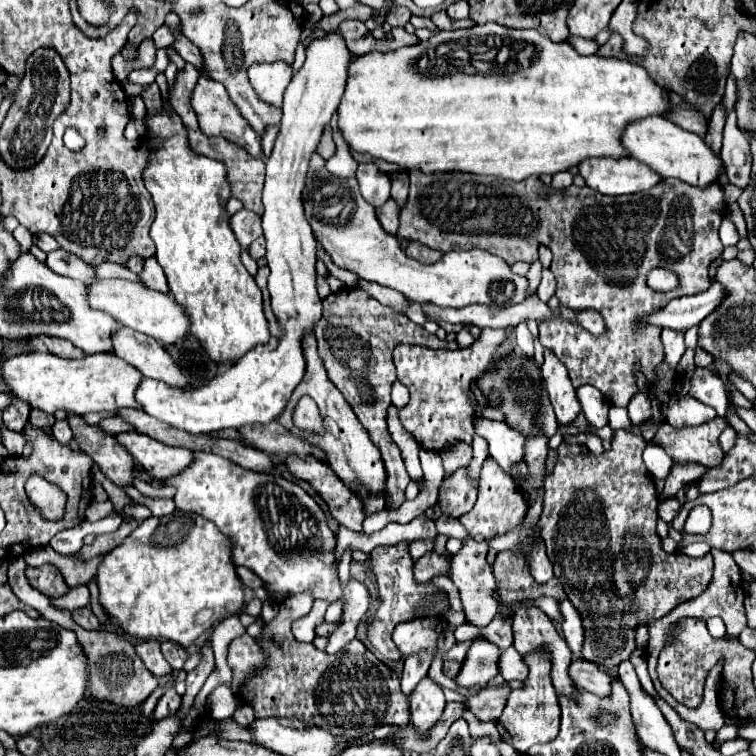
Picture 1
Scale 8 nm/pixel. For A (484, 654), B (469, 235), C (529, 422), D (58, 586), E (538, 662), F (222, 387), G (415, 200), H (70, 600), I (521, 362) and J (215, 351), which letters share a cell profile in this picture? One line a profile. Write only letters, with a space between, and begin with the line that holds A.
A
B G
C I
D
E
F
H
J

